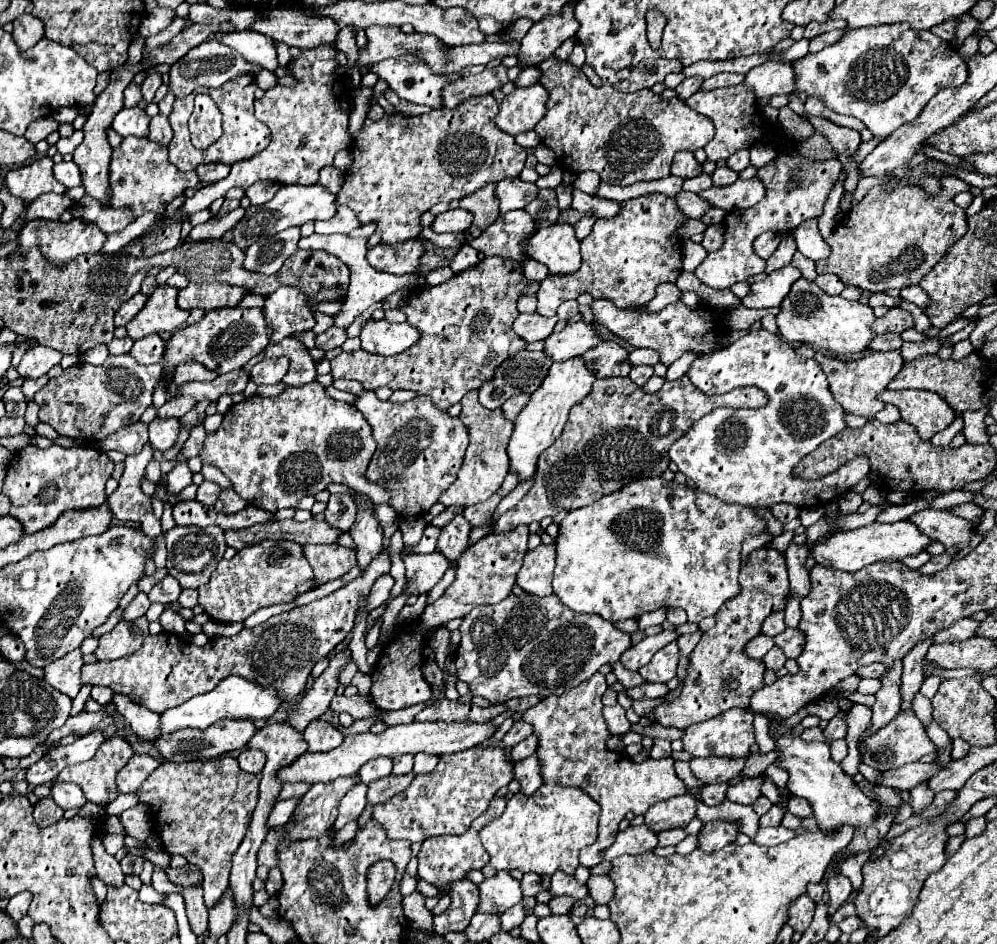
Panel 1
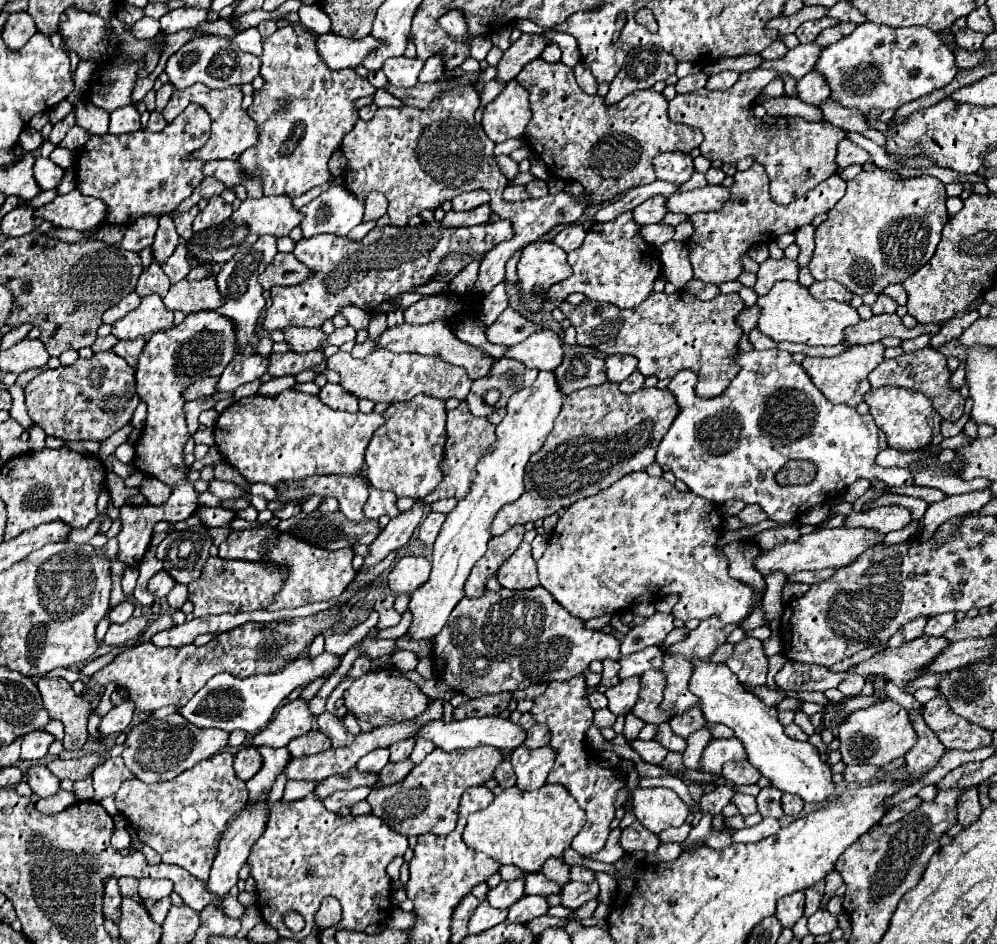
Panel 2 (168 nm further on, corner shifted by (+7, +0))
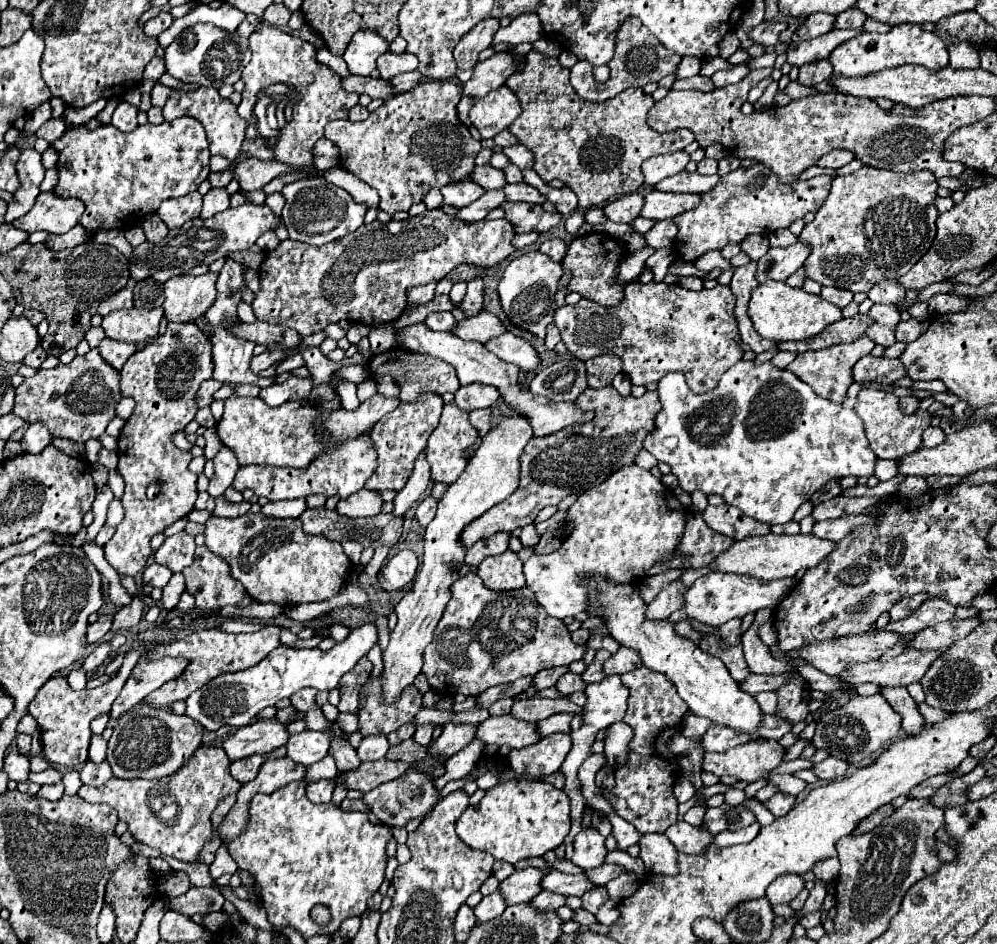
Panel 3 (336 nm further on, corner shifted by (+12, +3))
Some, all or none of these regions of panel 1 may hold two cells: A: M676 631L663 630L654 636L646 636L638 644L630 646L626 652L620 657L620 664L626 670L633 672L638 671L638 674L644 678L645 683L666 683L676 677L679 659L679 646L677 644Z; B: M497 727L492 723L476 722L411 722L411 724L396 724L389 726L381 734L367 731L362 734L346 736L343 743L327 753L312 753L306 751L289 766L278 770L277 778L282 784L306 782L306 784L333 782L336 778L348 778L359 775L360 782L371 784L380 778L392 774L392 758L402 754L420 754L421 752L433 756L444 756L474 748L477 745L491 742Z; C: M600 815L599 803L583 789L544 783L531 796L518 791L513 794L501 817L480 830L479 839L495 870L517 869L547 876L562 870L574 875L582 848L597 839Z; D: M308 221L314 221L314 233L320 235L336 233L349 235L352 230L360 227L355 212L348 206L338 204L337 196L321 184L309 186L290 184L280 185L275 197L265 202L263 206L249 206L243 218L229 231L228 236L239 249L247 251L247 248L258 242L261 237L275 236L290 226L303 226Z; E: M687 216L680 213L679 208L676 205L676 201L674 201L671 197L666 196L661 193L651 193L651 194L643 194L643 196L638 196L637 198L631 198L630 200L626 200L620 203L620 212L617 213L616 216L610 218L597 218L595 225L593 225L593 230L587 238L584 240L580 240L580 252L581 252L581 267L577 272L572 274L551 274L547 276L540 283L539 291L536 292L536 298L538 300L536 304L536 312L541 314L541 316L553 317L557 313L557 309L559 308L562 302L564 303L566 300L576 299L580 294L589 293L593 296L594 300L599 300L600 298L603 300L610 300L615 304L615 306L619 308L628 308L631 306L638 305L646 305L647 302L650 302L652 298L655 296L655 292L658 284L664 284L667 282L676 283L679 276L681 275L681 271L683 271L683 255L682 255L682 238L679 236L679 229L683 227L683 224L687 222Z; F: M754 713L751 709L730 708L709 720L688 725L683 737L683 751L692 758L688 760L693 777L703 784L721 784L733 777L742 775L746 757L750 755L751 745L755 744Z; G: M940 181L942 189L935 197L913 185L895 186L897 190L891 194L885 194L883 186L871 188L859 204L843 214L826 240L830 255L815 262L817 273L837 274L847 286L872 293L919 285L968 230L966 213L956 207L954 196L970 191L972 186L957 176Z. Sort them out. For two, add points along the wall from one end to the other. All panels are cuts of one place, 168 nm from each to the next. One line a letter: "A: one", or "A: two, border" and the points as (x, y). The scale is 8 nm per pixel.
A: two, border (676, 639), (672, 639), (663, 645), (638, 671)
B: two, border (391, 759), (386, 756), (370, 759), (358, 770), (358, 774)
C: one
D: two, border (337, 202), (335, 204), (335, 213), (332, 216), (327, 219), (314, 221)
E: one
F: two, border (692, 757), (719, 755), (736, 758), (742, 757), (745, 759)
G: one

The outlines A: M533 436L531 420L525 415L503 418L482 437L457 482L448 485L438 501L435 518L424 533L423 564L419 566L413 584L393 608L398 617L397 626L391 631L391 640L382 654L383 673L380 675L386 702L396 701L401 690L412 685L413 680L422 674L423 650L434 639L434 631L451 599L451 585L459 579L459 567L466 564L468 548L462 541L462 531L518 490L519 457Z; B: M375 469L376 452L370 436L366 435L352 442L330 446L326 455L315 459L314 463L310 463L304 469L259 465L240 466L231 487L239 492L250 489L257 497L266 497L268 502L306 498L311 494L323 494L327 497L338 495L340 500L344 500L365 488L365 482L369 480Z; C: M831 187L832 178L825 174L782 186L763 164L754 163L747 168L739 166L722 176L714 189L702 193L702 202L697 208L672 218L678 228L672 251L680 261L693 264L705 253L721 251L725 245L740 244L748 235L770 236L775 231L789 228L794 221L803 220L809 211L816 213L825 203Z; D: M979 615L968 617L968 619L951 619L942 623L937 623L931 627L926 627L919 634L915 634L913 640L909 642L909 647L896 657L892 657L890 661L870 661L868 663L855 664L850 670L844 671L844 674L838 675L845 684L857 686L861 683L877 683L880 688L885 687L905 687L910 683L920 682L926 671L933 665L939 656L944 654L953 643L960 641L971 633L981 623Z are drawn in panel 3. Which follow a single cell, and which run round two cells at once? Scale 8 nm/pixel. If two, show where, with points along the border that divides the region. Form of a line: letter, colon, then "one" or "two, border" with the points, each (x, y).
A: one
B: one
C: one
D: two, border (909, 647), (938, 648), (943, 650)

